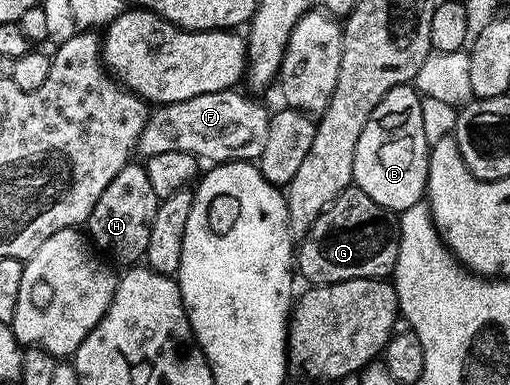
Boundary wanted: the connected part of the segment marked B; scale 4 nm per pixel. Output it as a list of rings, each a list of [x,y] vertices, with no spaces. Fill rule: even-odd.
[[[411,84],[386,91],[382,103],[374,107],[366,127],[362,127],[358,147],[354,147],[354,184],[389,211],[403,211],[421,204],[428,187],[430,146],[422,127],[421,98]]]

